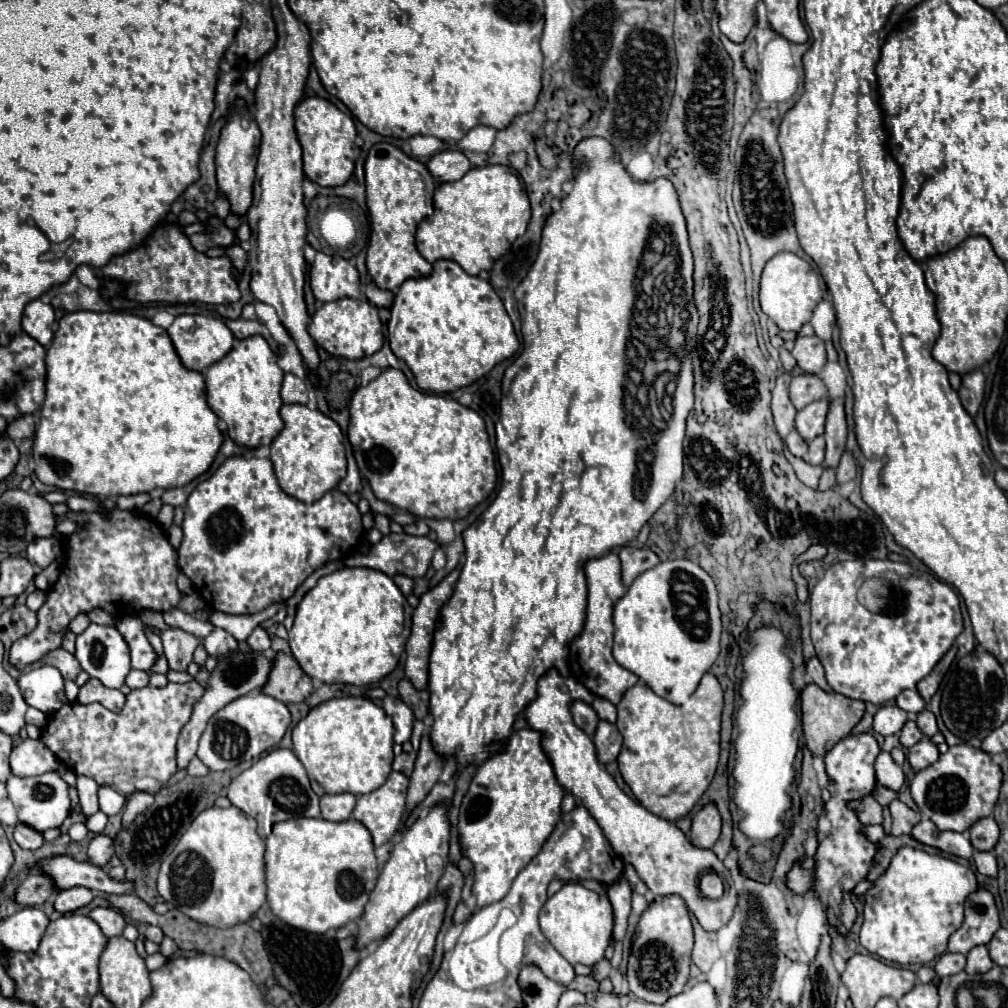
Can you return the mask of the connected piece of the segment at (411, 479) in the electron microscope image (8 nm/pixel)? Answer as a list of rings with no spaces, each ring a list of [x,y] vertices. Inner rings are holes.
[[[392,367],[384,369],[380,377],[370,381],[366,387],[356,389],[349,403],[348,440],[352,443],[362,477],[370,481],[370,487],[378,499],[418,517],[456,521],[466,517],[492,493],[498,481],[498,472],[486,423],[476,411],[464,407],[472,403],[470,393],[464,393],[458,401],[414,389],[402,371]]]

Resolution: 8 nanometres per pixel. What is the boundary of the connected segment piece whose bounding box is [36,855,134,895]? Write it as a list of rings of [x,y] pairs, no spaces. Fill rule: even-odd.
[[[68,855],[44,859],[36,867],[54,879],[56,889],[70,889],[74,885],[82,885],[82,887],[88,887],[92,891],[106,893],[106,895],[110,895],[110,893],[132,893],[134,891],[134,883],[116,881],[104,869],[100,869],[92,863],[74,861]]]

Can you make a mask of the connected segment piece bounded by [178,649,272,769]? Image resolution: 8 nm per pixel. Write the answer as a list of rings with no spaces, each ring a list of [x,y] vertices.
[[[232,651],[228,655],[220,655],[218,657],[218,663],[214,667],[214,671],[208,675],[208,683],[204,687],[204,695],[194,703],[194,711],[192,711],[192,717],[190,721],[184,725],[182,733],[180,733],[180,739],[178,739],[178,767],[180,769],[186,769],[188,761],[196,755],[196,749],[198,749],[198,741],[200,741],[200,735],[208,723],[208,719],[218,711],[222,709],[224,705],[228,705],[230,701],[254,691],[254,689],[262,689],[268,681],[268,673],[272,669],[272,659],[268,659],[264,653],[260,651]]]

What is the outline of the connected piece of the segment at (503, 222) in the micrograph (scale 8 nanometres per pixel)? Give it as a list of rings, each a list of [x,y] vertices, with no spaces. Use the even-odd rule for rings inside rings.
[[[508,165],[474,167],[462,179],[438,185],[434,193],[434,215],[420,223],[416,231],[416,247],[420,255],[430,263],[438,259],[452,259],[468,275],[478,275],[480,271],[490,271],[494,261],[510,249],[516,237],[524,235],[528,221],[530,221],[530,201],[520,177]]]

